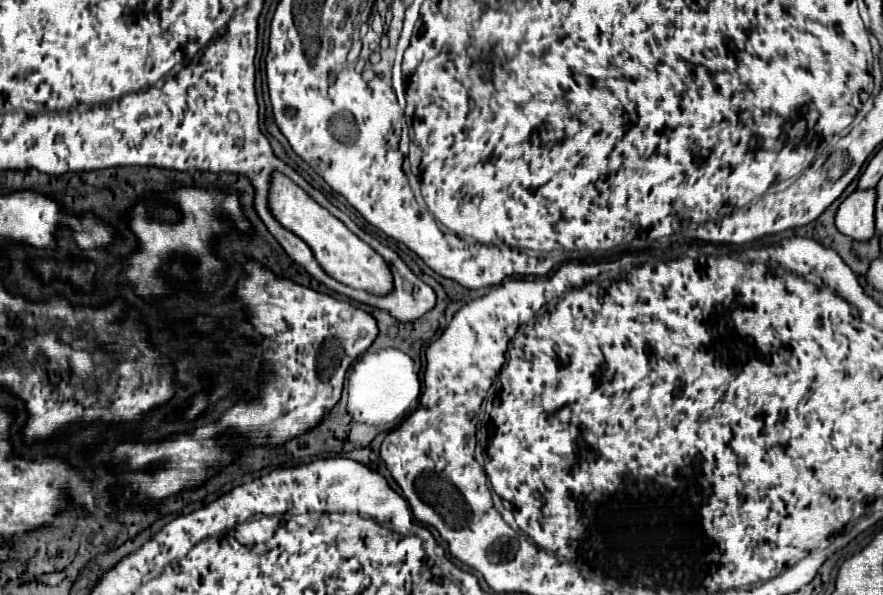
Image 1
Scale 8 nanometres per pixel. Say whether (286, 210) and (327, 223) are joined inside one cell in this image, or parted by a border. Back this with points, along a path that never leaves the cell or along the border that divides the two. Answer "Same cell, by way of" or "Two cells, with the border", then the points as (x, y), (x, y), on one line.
Same cell, by way of (306, 208)

